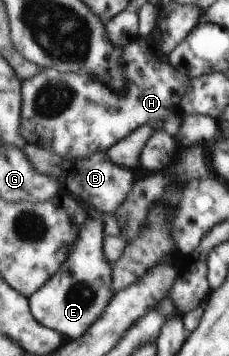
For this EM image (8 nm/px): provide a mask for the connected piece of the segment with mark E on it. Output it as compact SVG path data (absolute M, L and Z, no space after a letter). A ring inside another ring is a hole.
M102 217L87 219L66 265L29 299L30 311L38 323L67 335L70 340L81 338L105 313L116 294L114 267L107 259L103 228Z

